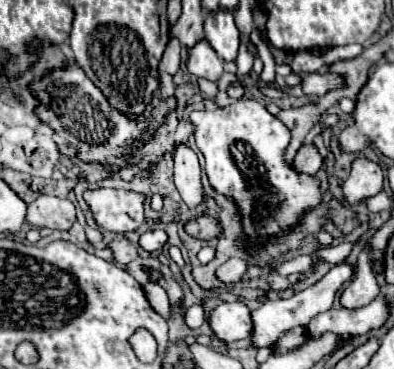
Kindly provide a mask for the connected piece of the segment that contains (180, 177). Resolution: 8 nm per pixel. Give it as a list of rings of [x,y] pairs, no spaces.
[[[180,145],[174,155],[174,181],[176,187],[190,207],[201,204],[204,195],[201,183],[201,167],[196,153],[188,145]]]

